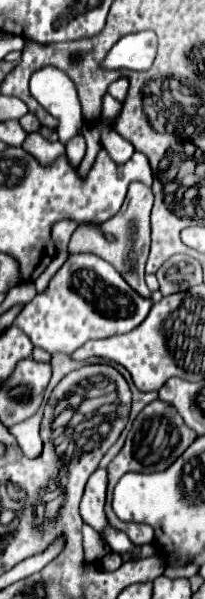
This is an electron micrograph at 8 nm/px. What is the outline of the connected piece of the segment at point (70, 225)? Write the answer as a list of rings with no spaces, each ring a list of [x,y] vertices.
[[[56,221],[56,225],[52,225],[52,241],[54,241],[58,253],[66,251],[70,235],[74,233],[76,227],[78,227],[76,221]]]

